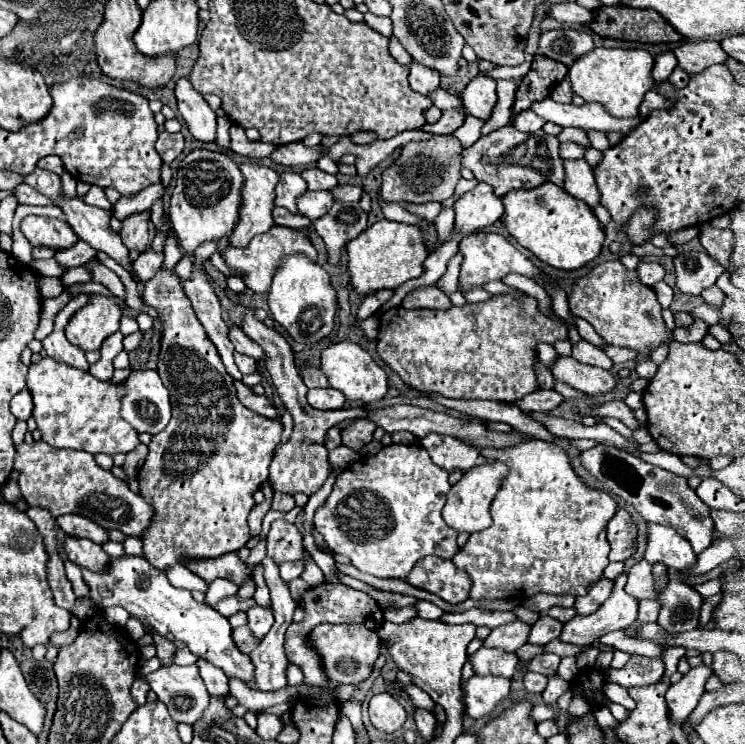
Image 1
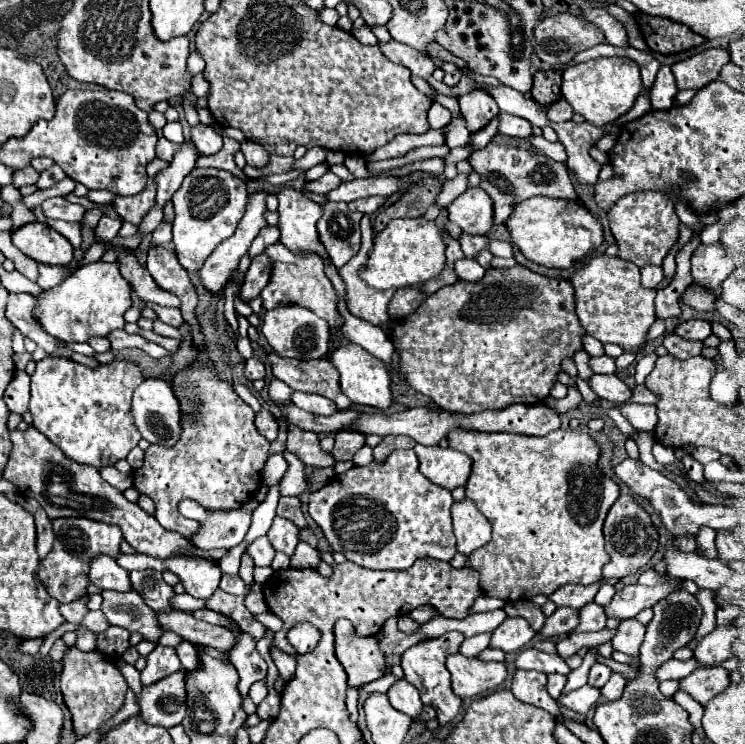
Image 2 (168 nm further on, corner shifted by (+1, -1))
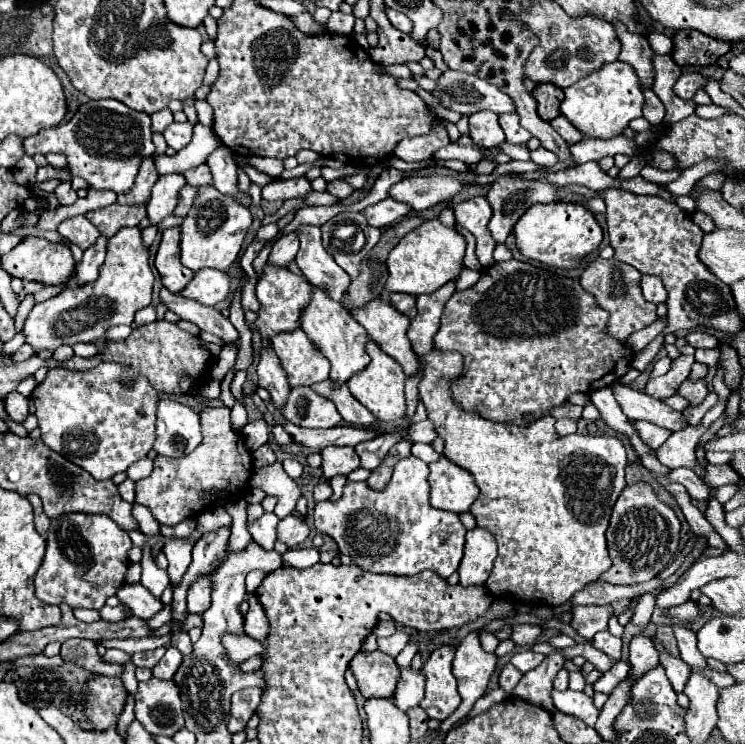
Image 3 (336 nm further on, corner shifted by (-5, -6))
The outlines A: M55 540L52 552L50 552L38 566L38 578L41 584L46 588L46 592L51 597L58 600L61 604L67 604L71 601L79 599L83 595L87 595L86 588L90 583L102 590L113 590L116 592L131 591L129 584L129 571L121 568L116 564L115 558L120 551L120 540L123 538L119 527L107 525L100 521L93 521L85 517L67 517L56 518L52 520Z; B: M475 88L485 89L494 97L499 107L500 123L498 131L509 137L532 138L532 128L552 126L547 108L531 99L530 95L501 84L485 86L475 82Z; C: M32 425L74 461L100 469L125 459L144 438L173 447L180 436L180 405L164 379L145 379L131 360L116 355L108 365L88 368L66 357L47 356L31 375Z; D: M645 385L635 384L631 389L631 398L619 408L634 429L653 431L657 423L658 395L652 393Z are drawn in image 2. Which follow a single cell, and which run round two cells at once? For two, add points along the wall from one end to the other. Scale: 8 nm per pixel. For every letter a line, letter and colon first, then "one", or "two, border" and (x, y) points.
A: two, border (114, 558), (102, 553), (96, 555), (87, 564), (86, 574), (90, 582)
B: two, border (500, 113), (503, 111), (515, 114), (526, 119), (532, 126)
C: two, border (145, 379), (133, 391), (129, 410), (133, 425), (143, 437)
D: two, border (625, 403), (651, 403), (655, 406)

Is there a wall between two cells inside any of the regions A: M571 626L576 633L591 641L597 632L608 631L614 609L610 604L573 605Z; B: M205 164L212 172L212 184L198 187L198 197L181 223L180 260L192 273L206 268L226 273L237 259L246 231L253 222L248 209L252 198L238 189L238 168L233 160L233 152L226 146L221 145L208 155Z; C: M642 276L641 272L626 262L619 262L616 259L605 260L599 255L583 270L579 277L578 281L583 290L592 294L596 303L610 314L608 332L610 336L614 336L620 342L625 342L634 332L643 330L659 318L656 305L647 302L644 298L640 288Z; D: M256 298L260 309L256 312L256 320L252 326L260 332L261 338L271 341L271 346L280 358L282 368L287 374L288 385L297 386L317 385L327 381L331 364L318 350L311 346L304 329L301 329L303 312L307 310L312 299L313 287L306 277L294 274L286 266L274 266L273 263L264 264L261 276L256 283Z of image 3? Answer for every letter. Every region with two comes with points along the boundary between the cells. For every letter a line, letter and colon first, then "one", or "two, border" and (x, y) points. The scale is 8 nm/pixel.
A: one
B: two, border (210, 185), (224, 196), (229, 196), (239, 204), (247, 207)
C: one
D: two, border (300, 329), (298, 328), (291, 332), (280, 332), (270, 340)

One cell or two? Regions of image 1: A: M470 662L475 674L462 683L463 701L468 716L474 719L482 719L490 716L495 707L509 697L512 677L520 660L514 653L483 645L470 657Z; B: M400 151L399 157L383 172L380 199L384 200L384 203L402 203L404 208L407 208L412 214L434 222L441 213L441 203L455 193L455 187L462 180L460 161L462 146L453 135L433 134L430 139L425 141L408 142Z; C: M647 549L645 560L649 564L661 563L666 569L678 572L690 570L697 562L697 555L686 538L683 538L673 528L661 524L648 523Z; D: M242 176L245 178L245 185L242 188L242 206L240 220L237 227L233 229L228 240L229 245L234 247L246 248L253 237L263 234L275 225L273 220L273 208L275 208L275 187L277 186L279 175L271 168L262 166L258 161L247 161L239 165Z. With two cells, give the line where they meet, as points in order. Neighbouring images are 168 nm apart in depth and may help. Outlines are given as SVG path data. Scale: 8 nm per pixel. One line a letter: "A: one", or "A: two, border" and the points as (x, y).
A: two, border (475, 673), (481, 675), (502, 675), (511, 679)
B: two, border (440, 203), (434, 200), (426, 203), (408, 203), (404, 205)
C: one
D: one

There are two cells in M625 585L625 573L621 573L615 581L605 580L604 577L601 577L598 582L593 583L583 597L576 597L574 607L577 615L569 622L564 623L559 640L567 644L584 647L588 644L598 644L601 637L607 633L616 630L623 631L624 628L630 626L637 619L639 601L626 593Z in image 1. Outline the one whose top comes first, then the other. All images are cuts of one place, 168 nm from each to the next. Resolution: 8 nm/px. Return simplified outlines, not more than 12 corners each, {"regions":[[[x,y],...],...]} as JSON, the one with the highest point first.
{"regions":[[[621,573],[596,612],[564,623],[559,640],[598,644],[630,626],[639,601],[626,593]],[[601,577],[583,597],[576,597],[577,615],[596,612],[613,593],[614,581]]]}

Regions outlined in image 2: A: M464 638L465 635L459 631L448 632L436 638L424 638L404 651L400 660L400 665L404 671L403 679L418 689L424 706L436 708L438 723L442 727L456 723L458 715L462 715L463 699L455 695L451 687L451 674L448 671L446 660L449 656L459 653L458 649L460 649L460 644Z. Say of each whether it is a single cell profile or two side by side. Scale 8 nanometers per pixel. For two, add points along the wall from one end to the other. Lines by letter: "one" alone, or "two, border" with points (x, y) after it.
A: one

